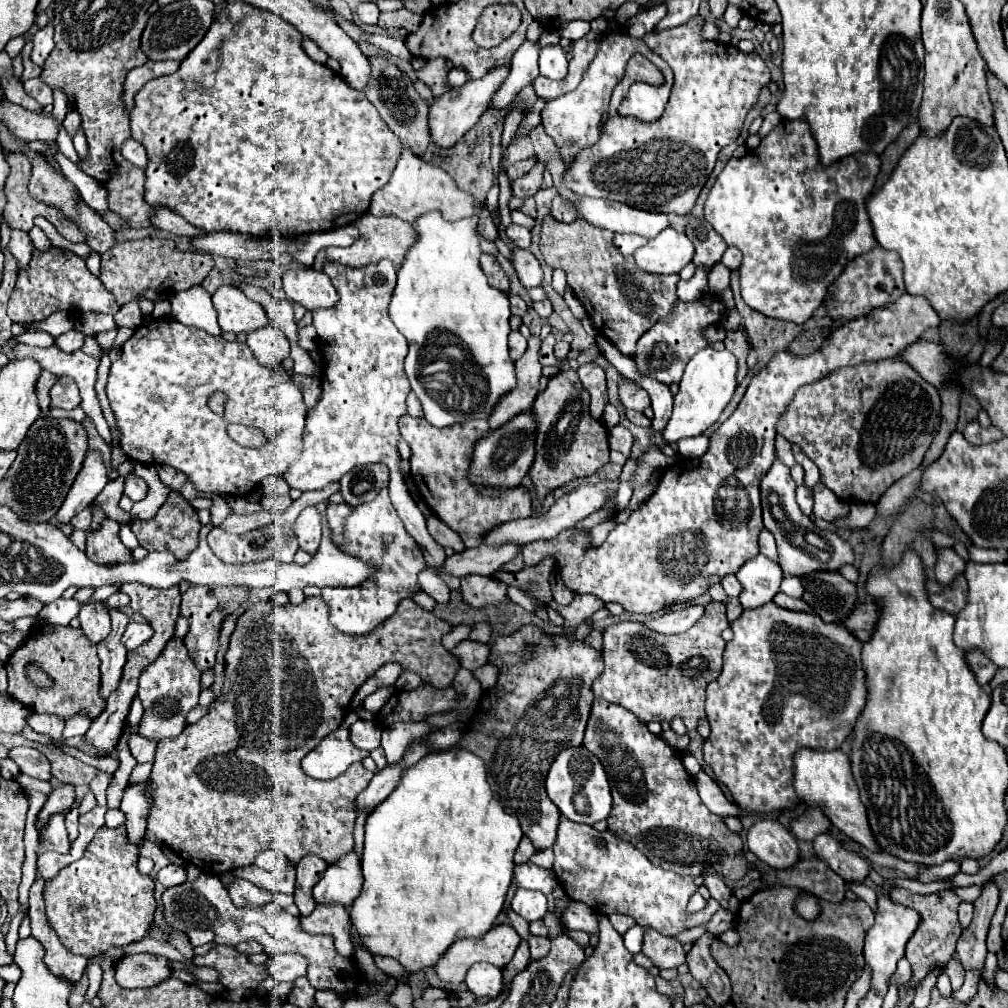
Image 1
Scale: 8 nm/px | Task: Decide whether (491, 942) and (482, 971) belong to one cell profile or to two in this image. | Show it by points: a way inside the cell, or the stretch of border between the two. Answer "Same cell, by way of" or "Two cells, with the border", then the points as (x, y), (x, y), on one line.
Two cells, with the border (464, 982), (469, 968), (477, 962), (490, 962), (502, 969)

